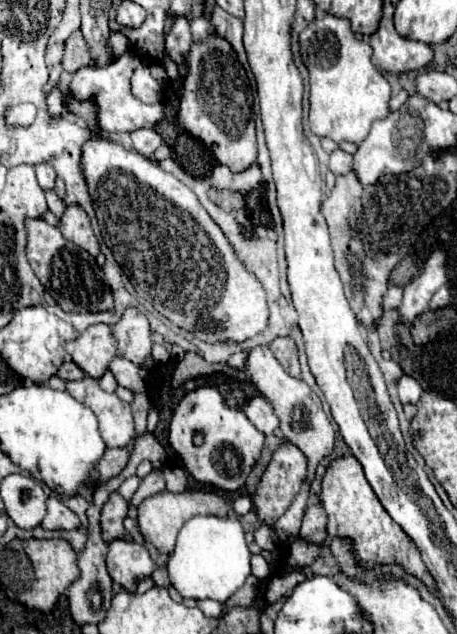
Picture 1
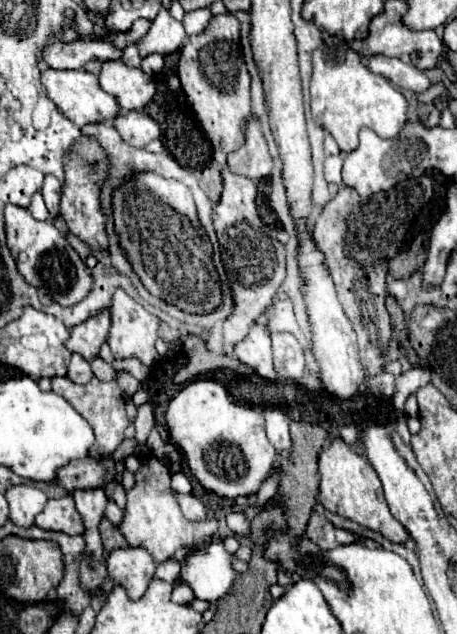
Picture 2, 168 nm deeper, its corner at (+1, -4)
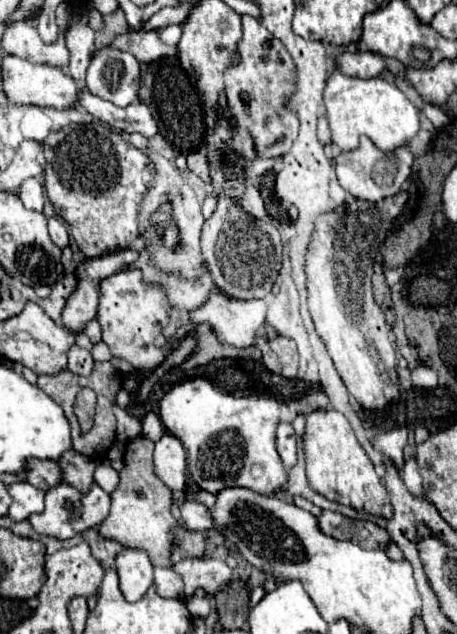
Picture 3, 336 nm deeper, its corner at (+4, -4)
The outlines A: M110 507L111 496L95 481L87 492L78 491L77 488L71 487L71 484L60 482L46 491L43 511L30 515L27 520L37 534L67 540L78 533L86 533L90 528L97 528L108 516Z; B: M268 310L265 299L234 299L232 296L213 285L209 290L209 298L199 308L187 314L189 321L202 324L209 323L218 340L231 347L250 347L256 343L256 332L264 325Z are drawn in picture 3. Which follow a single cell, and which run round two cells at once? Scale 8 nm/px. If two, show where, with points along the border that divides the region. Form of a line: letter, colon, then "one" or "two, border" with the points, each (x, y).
A: one
B: one

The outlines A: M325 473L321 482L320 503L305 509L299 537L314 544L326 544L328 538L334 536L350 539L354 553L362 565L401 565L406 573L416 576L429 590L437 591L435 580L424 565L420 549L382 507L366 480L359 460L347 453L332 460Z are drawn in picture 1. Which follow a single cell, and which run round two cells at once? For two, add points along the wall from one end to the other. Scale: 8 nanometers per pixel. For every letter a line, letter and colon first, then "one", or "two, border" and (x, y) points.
A: two, border (321, 502), (326, 515), (326, 533), (329, 537)

